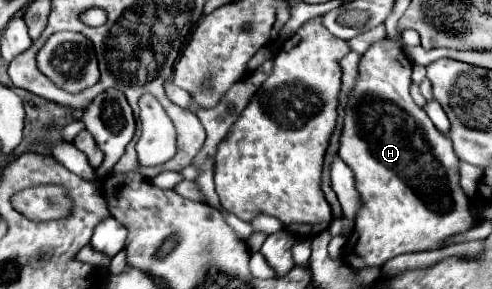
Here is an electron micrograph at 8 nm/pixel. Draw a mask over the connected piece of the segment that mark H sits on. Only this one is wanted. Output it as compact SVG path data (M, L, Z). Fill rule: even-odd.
M385 37L375 41L361 55L361 75L349 93L349 105L345 109L343 131L339 137L339 155L351 167L361 197L355 227L347 239L349 257L343 257L351 267L381 267L385 261L401 253L431 251L445 237L473 227L469 199L459 187L459 159L453 153L451 139L431 123L421 107L415 105L410 95L412 69L412 62L403 47L391 37Z

